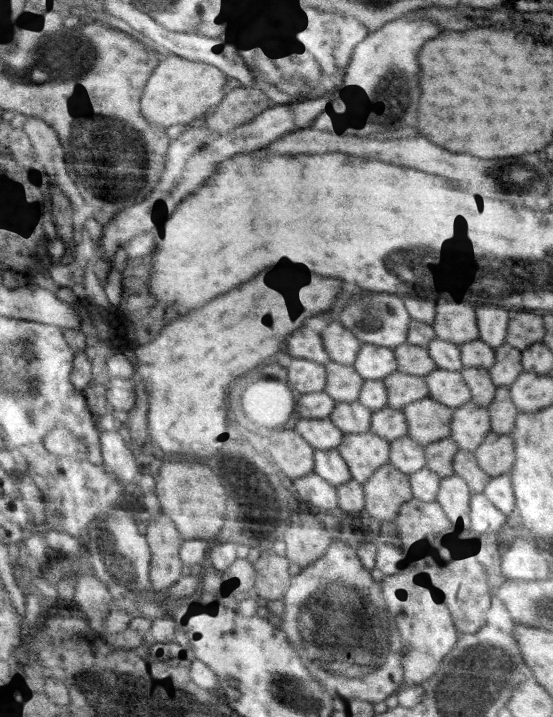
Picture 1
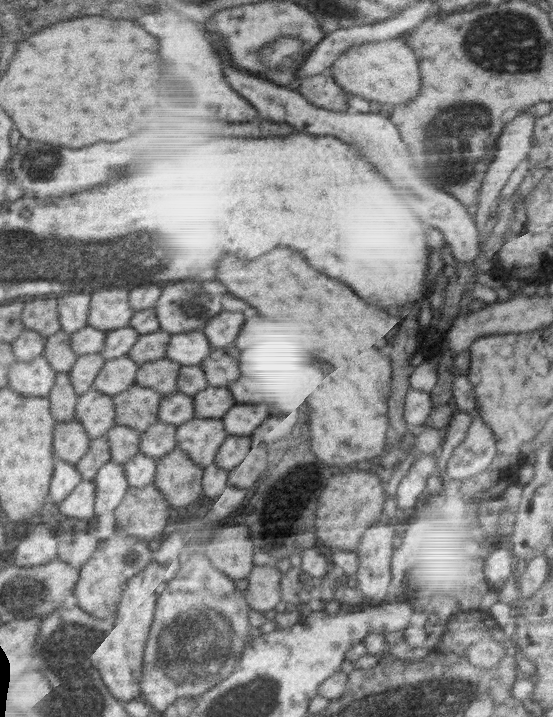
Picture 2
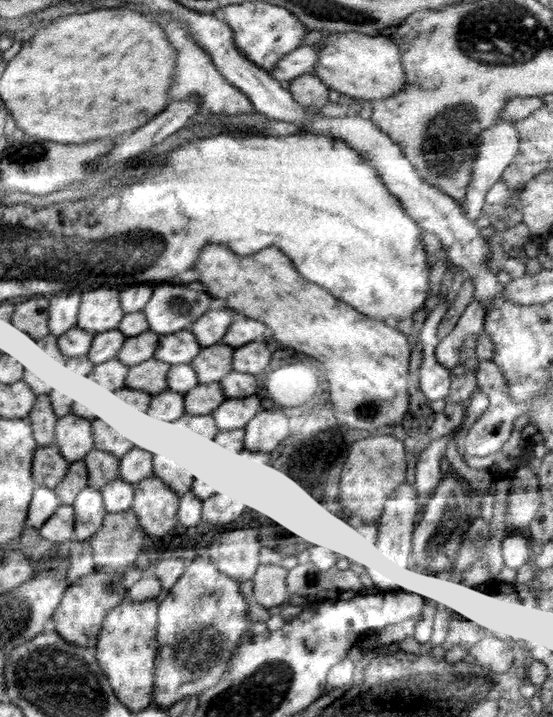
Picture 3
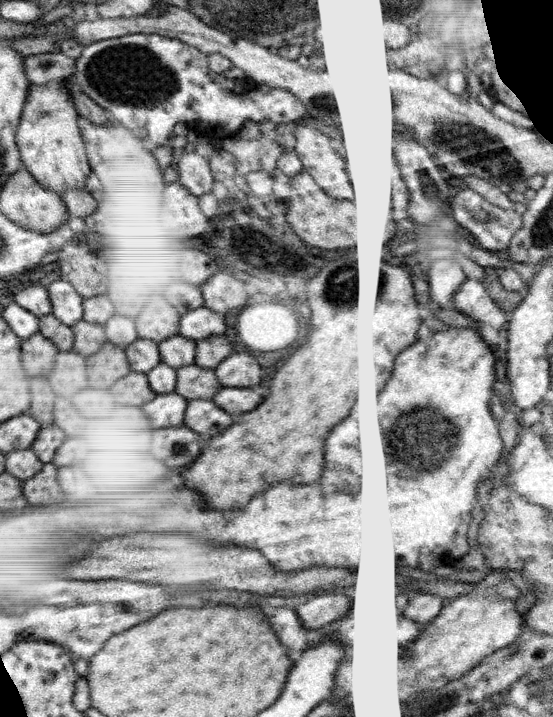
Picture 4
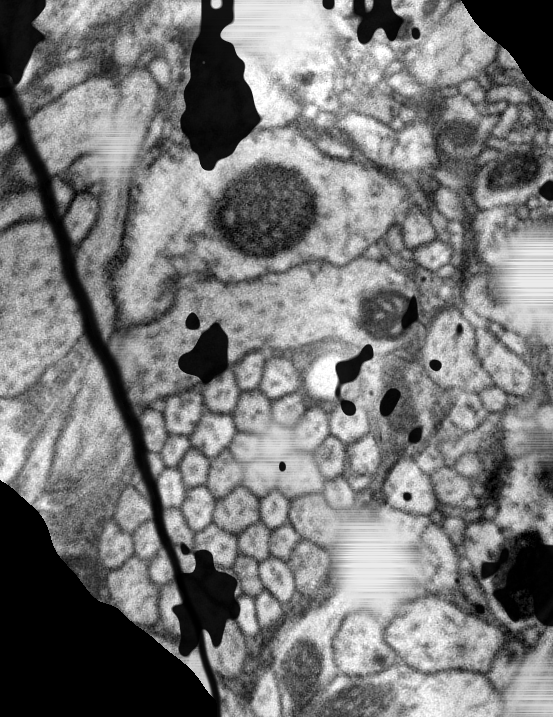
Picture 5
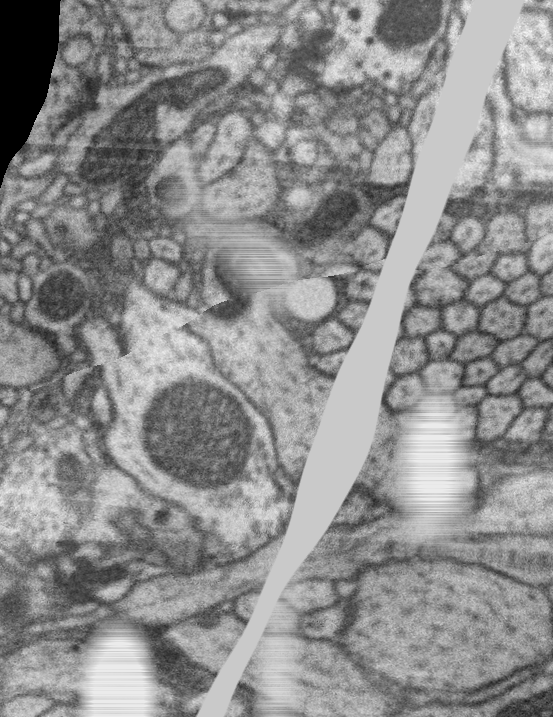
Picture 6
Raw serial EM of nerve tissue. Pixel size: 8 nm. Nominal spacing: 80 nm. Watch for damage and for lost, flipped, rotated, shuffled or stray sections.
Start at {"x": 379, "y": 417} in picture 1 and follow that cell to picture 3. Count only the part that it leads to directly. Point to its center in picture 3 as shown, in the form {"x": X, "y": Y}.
{"x": 165, "y": 407}

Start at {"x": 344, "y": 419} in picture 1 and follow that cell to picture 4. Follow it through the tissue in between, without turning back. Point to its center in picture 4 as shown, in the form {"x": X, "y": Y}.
{"x": 175, "y": 350}

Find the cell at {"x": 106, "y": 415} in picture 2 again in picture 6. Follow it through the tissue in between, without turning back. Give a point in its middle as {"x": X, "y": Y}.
{"x": 545, "y": 317}

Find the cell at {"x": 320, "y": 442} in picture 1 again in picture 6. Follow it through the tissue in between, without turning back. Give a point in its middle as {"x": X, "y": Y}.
{"x": 363, "y": 286}

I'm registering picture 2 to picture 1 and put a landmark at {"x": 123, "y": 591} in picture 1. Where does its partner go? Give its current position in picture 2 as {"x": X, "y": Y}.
{"x": 415, "y": 604}

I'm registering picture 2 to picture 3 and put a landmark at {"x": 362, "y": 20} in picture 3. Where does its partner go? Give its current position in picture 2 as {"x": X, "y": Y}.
{"x": 371, "y": 18}

